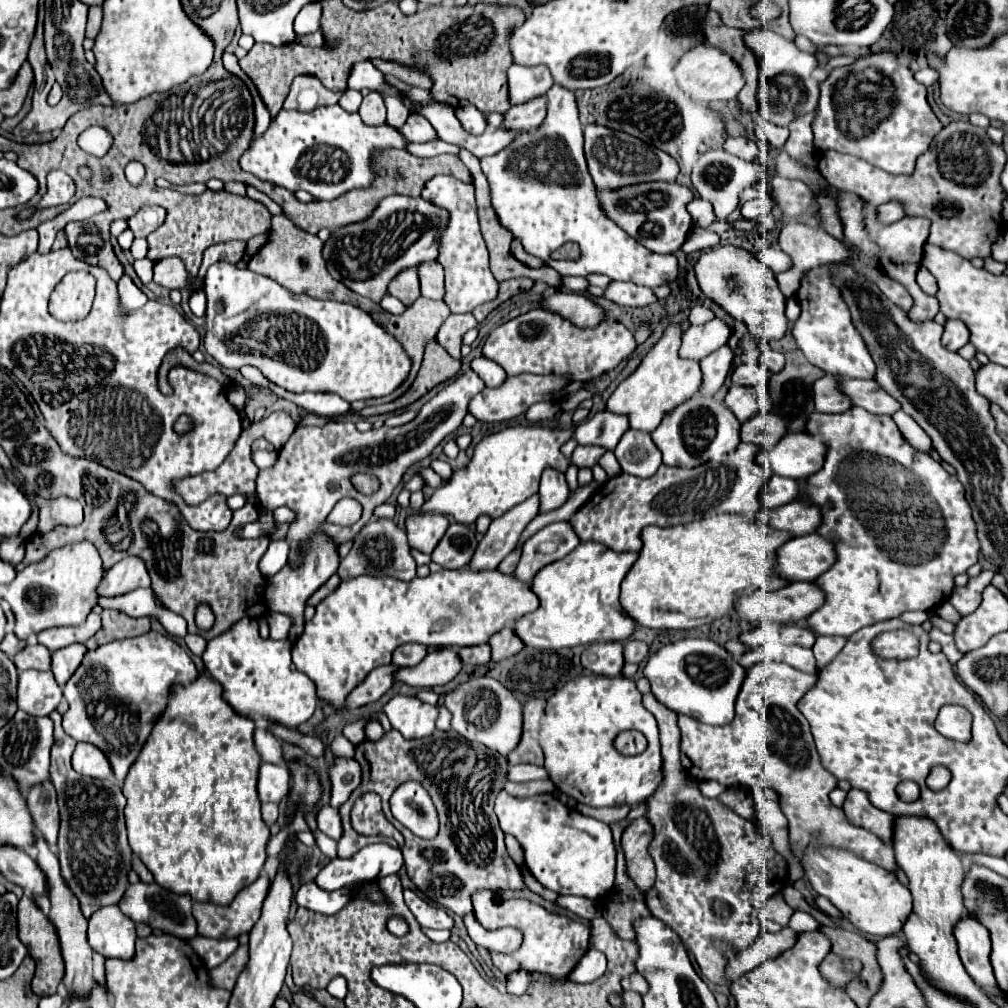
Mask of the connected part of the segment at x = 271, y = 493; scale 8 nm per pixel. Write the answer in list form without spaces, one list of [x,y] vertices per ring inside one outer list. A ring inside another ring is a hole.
[[[469,369],[453,383],[449,383],[443,391],[439,391],[429,403],[425,403],[419,415],[407,425],[395,429],[381,427],[367,433],[357,431],[351,421],[331,421],[323,427],[297,427],[285,447],[279,451],[275,465],[259,471],[257,475],[261,507],[277,509],[285,505],[295,513],[295,521],[291,523],[287,535],[287,541],[291,545],[289,563],[297,563],[297,559],[301,559],[301,543],[307,541],[317,527],[323,527],[329,535],[333,535],[339,545],[353,539],[361,531],[361,527],[371,521],[373,509],[391,497],[405,471],[413,463],[431,455],[431,451],[461,425],[463,417],[467,415],[469,401],[483,389],[485,383],[481,383],[477,373]],[[357,473],[375,475],[379,479],[379,489],[371,495],[359,493],[351,483],[351,477]],[[343,497],[353,497],[363,507],[361,519],[349,527],[327,523],[327,515]]]

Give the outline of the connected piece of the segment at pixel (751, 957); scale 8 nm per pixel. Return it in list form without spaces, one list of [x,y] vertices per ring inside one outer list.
[[[783,927],[779,933],[763,931],[751,947],[745,947],[745,951],[741,951],[733,961],[727,963],[725,979],[731,983],[737,981],[743,973],[751,971],[767,957],[771,957],[771,955],[777,957],[783,951],[787,951],[789,947],[793,947],[795,939],[797,939],[797,933],[791,927]]]

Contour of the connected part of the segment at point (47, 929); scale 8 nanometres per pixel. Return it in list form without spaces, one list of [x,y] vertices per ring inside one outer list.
[[[27,895],[19,899],[19,939],[29,947],[29,955],[37,963],[37,971],[33,977],[33,991],[37,995],[53,995],[63,979],[63,957],[61,957],[61,947],[59,947],[59,935],[53,923],[49,923],[49,917],[35,905],[35,901]]]

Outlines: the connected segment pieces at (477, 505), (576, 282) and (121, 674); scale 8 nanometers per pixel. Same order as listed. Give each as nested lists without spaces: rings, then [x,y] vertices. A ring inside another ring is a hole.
[[[577,409],[573,413],[573,425],[569,429],[559,429],[551,425],[527,425],[509,427],[495,435],[483,437],[473,451],[473,457],[465,469],[453,471],[451,479],[443,483],[429,501],[423,503],[421,513],[443,513],[459,523],[473,525],[479,515],[501,517],[515,505],[523,503],[539,489],[539,479],[545,469],[555,469],[565,473],[569,459],[559,451],[559,447],[573,437],[573,431],[581,419],[587,419],[587,409]]]
[[[565,277],[563,287],[577,291],[577,293],[585,293],[589,289],[589,281],[585,277]]]
[[[149,631],[145,635],[131,637],[131,639],[105,643],[105,645],[97,647],[95,651],[87,651],[81,667],[69,679],[69,683],[63,687],[63,695],[69,701],[69,711],[63,715],[63,729],[75,741],[87,741],[87,743],[99,747],[105,753],[105,757],[109,759],[113,775],[117,777],[117,781],[121,785],[129,767],[135,763],[143,743],[147,741],[149,731],[153,729],[153,723],[165,709],[169,685],[193,681],[197,675],[199,675],[199,671],[197,671],[193,659],[189,657],[189,653],[177,641],[165,637],[157,631]]]

